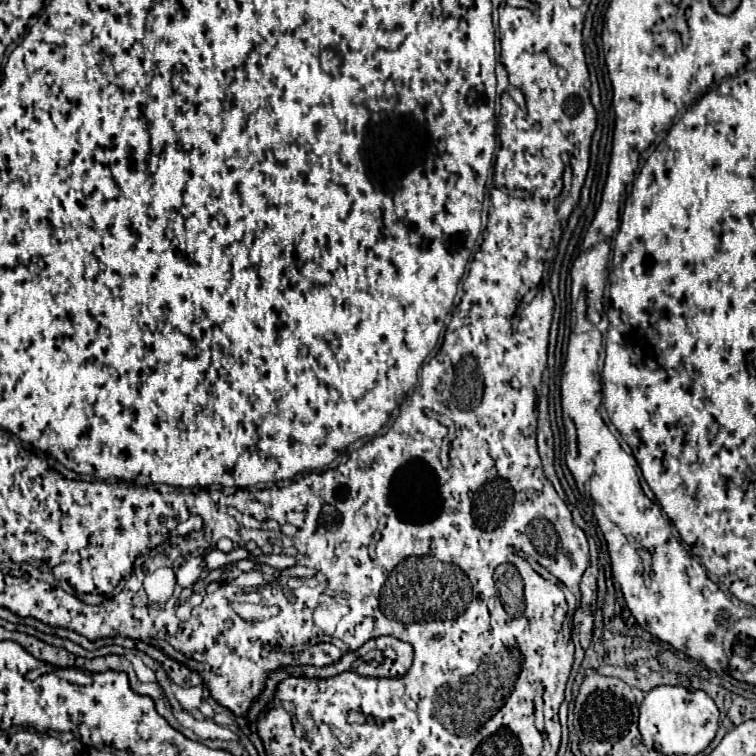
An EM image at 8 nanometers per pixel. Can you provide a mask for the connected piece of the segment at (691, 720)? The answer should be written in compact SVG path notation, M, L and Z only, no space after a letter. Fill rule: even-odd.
M660 685L654 687L640 705L640 733L642 743L654 747L662 753L684 753L684 755L698 755L708 747L714 739L718 729L718 707L708 697L708 693L700 689L686 689L686 687L670 687Z

